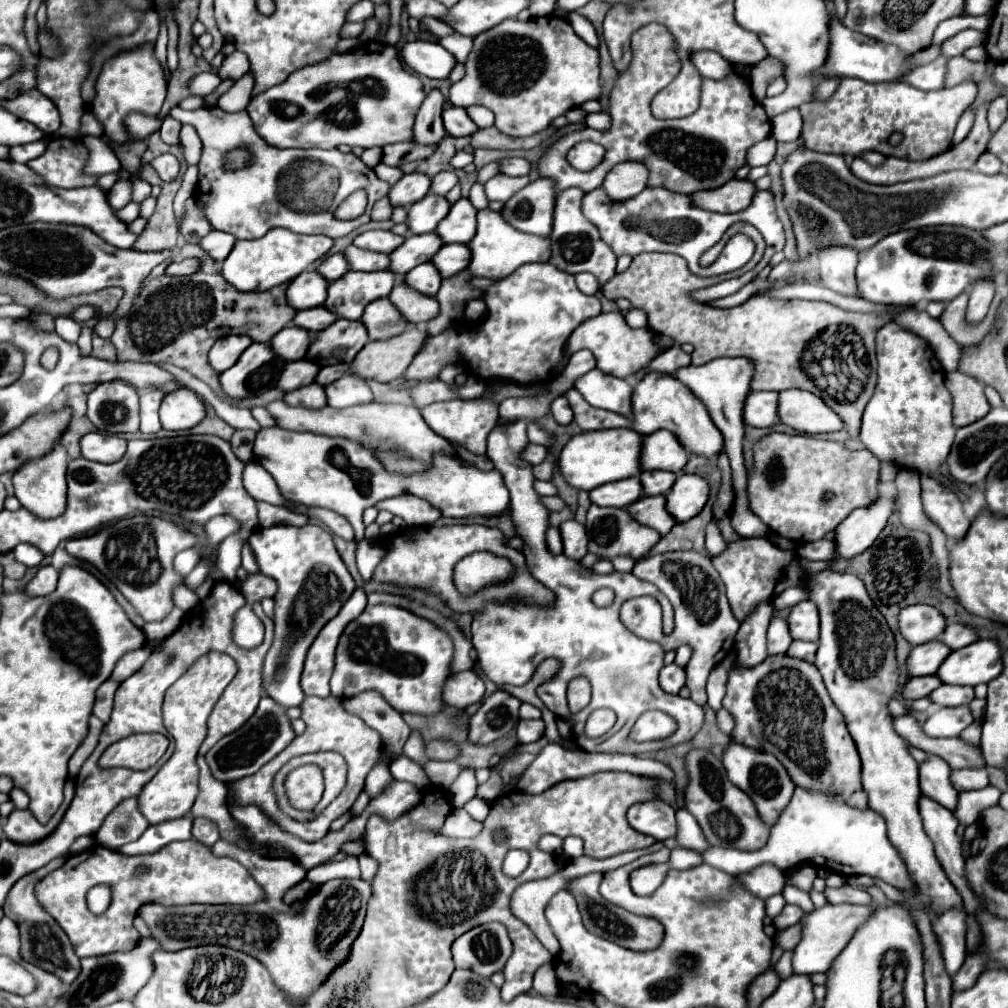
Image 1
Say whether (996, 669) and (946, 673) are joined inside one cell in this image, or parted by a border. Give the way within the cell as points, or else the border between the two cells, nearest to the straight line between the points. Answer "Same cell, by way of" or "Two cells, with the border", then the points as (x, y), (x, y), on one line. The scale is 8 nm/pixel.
Same cell, by way of (993, 671)

